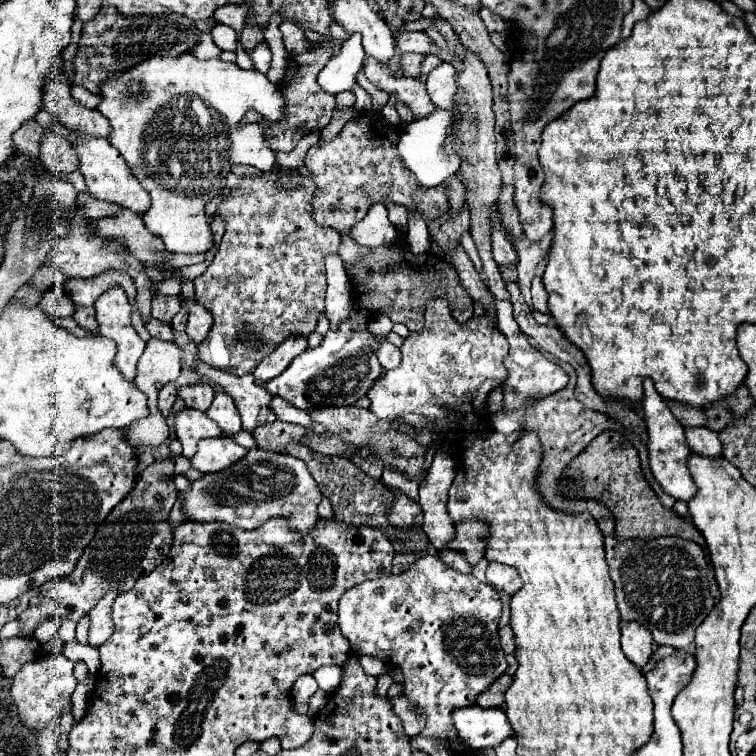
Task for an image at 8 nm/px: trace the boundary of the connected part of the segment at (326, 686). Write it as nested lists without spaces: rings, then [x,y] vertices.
[[[320,666],[312,676],[316,678],[320,690],[324,690],[326,694],[332,694],[340,684],[342,668],[340,666]]]

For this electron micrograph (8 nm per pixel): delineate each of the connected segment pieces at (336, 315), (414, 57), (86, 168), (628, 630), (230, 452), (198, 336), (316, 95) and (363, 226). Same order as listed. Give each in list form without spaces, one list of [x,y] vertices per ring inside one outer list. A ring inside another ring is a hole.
[[[332,252],[324,256],[328,290],[326,290],[326,318],[330,320],[330,328],[338,328],[350,314],[352,308],[352,294],[350,294],[350,280],[344,272],[342,258]]]
[[[402,54],[402,58],[400,58],[402,74],[418,78],[420,76],[420,62],[422,60],[424,60],[424,56],[420,56],[420,54]]]
[[[70,132],[70,136],[74,138],[72,148],[80,158],[80,172],[84,176],[84,180],[86,180],[90,196],[98,198],[98,200],[106,200],[106,202],[116,202],[116,204],[120,204],[124,208],[130,208],[136,214],[144,214],[148,210],[148,206],[150,206],[150,196],[140,186],[136,176],[132,176],[128,164],[124,164],[124,158],[120,156],[120,152],[104,138],[80,136],[78,132]]]
[[[622,622],[622,650],[630,662],[642,668],[652,654],[652,634],[638,622]]]
[[[218,436],[218,438],[208,438],[208,440],[200,440],[196,454],[192,456],[190,464],[192,468],[200,470],[200,472],[218,472],[234,462],[238,462],[244,452],[248,452],[246,448],[238,446],[236,442],[232,442],[228,436]]]
[[[196,298],[184,300],[182,304],[184,304],[184,308],[188,308],[188,328],[186,328],[186,334],[196,344],[200,344],[206,338],[210,326],[212,326],[212,314],[208,310],[204,310],[204,304],[200,304]]]
[[[331,39],[330,48],[329,43],[312,46],[306,52],[302,52],[290,60],[290,66],[286,68],[286,74],[284,74],[282,84],[280,84],[280,92],[286,100],[284,120],[280,120],[280,124],[272,124],[272,128],[268,128],[268,146],[272,150],[290,152],[296,148],[296,144],[306,134],[310,134],[314,130],[322,130],[328,126],[328,122],[334,114],[334,108],[336,108],[336,98],[332,94],[326,94],[320,90],[320,86],[316,84],[316,76],[324,68],[324,64],[332,58],[339,44],[338,40],[335,39],[332,43]]]
[[[372,204],[372,208],[358,222],[358,226],[352,226],[350,236],[354,236],[354,240],[360,246],[368,248],[376,248],[380,244],[394,244],[402,240],[398,230],[390,224],[384,204]]]

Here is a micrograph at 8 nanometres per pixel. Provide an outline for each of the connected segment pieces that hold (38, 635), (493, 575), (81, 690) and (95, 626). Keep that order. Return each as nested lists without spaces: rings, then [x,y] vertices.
[[[44,618],[38,626],[36,626],[36,632],[34,632],[34,638],[42,644],[50,642],[56,634],[58,634],[58,626],[60,626],[60,620],[56,618]]]
[[[490,562],[488,570],[486,570],[486,580],[494,588],[504,590],[508,594],[514,594],[522,586],[522,580],[520,580],[516,568],[506,566],[506,564],[498,564],[498,562]]]
[[[88,674],[86,676],[86,680],[84,682],[80,682],[78,686],[76,686],[76,690],[74,690],[74,694],[72,694],[72,716],[76,718],[76,720],[80,720],[84,714],[86,714],[86,710],[88,710],[88,688],[90,688],[90,682],[94,680],[94,674]]]
[[[108,592],[106,598],[102,598],[94,608],[92,612],[88,614],[90,618],[90,630],[88,630],[88,644],[92,646],[102,646],[108,638],[110,638],[110,632],[112,632],[112,620],[110,620],[110,606],[114,602],[114,596],[118,592]]]

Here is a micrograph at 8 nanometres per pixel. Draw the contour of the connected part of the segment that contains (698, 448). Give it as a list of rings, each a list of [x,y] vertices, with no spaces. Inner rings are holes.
[[[686,428],[686,442],[694,454],[700,456],[720,456],[722,454],[722,442],[718,438],[718,432],[712,432],[710,428]]]

